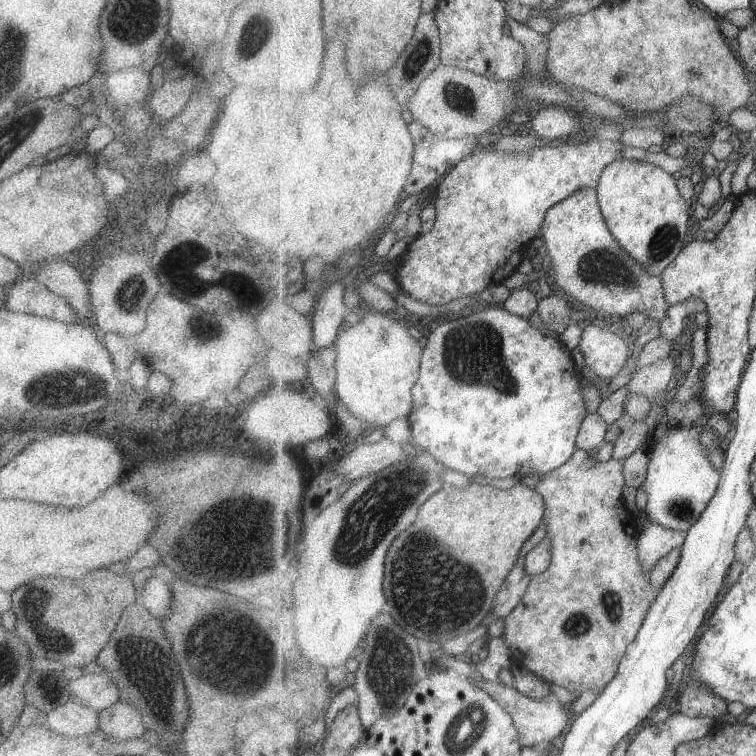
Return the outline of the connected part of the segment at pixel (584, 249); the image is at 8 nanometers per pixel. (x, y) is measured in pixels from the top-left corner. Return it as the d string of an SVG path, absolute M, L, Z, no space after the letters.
M581 188L561 200L547 211L545 224L541 229L541 238L546 245L547 256L550 260L549 276L557 293L572 302L577 308L588 309L597 314L612 316L613 318L624 317L627 314L637 312L647 318L661 322L667 318L669 302L665 300L665 288L661 284L661 276L651 276L639 260L635 260L611 232L606 216L598 201L598 192L595 188Z

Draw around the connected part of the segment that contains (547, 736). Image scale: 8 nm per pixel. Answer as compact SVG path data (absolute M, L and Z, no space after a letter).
M468 678L471 682L477 683L482 689L484 688L495 700L498 700L511 713L514 718L517 730L519 730L519 742L523 747L539 744L539 742L553 742L557 735L561 734L564 723L569 722L571 712L568 705L561 704L561 700L557 698L555 692L551 692L549 696L545 696L543 700L535 700L532 696L519 692L515 687L509 687L497 681L488 679L474 681Z

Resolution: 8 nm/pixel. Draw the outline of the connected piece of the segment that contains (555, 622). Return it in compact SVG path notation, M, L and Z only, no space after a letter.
M579 450L575 452L575 456L569 459L569 462L565 466L557 468L555 472L547 474L545 478L542 475L541 480L537 482L537 485L533 486L543 498L545 498L545 504L547 509L545 512L545 521L547 522L547 534L551 536L551 546L553 546L553 560L551 566L537 576L532 576L524 595L518 602L517 608L502 620L504 626L504 633L502 638L505 638L507 646L513 650L513 662L515 664L521 664L524 669L537 674L541 678L544 678L550 683L562 686L571 694L578 696L583 694L585 690L596 690L597 697L603 694L603 690L611 684L611 680L617 676L619 672L619 665L622 663L623 657L626 655L626 650L630 647L630 644L634 642L635 638L643 623L649 614L649 608L653 606L653 602L660 593L657 588L653 588L653 580L651 580L651 571L647 572L639 560L639 544L638 535L639 522L635 519L635 515L629 512L629 508L625 506L625 500L623 500L623 485L626 482L623 480L622 466L625 464L624 460L611 460L609 462L601 462L597 459L593 460L585 450Z

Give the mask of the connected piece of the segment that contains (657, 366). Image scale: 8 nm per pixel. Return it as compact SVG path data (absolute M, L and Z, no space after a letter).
M665 357L665 360L659 360L653 366L638 369L627 386L628 392L641 394L649 400L654 400L659 396L659 392L663 392L669 384L676 365L678 363L675 359Z

